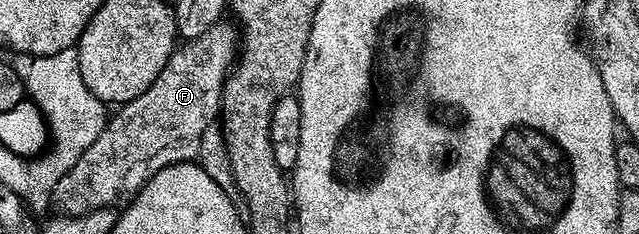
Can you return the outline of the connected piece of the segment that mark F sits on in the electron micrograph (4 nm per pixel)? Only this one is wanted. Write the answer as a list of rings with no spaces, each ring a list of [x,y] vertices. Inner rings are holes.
[[[219,21],[200,37],[175,46],[168,65],[140,97],[121,104],[105,129],[84,149],[80,161],[60,177],[52,203],[66,217],[81,217],[101,207],[121,208],[135,199],[147,179],[173,163],[198,158],[200,137],[219,118],[222,85],[240,50],[240,31],[233,22]]]

